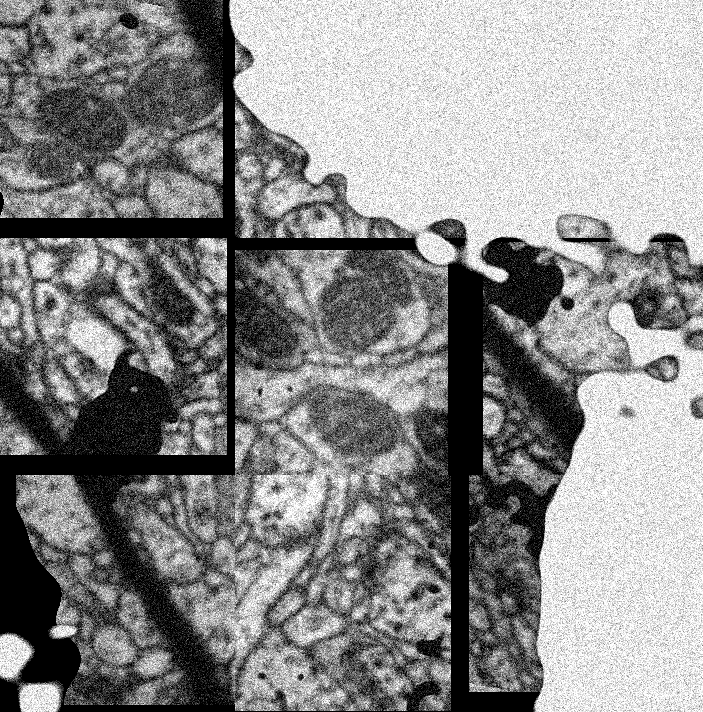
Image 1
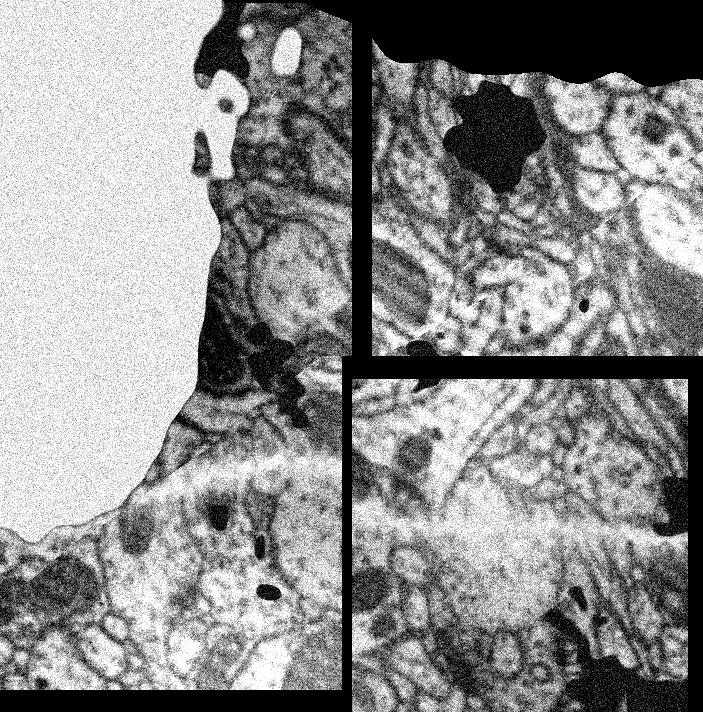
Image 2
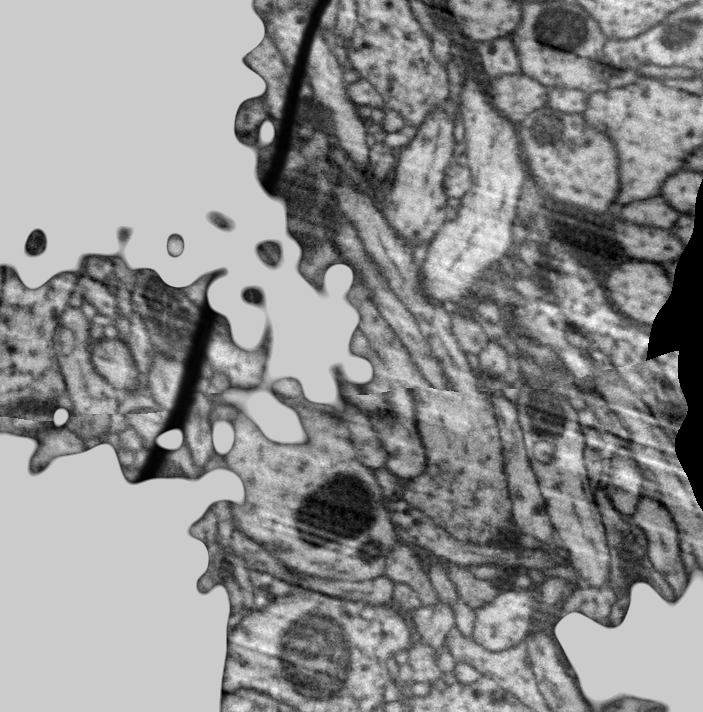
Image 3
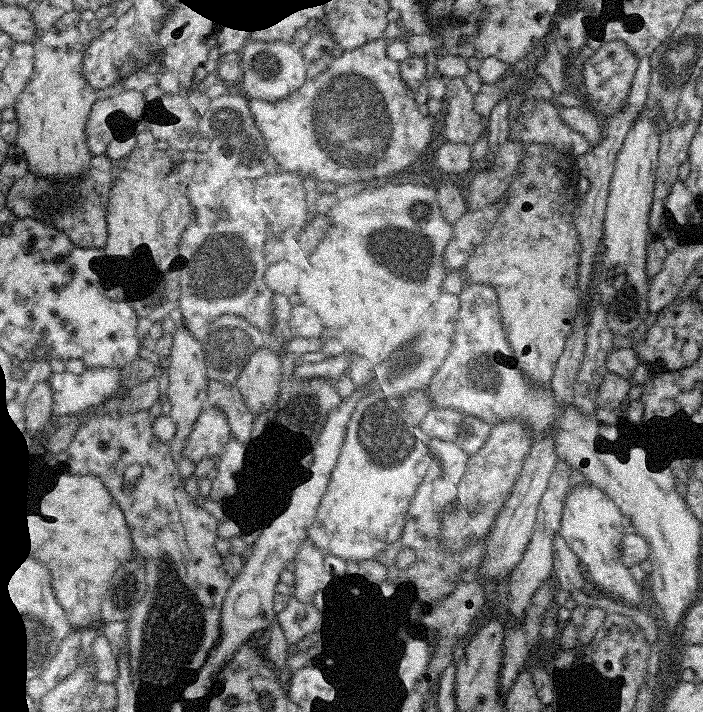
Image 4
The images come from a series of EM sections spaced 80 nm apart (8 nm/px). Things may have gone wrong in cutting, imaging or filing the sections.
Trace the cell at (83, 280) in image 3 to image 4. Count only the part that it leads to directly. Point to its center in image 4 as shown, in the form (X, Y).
(233, 457)

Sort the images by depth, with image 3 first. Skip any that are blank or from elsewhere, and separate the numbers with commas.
3, 4, 2, 1

